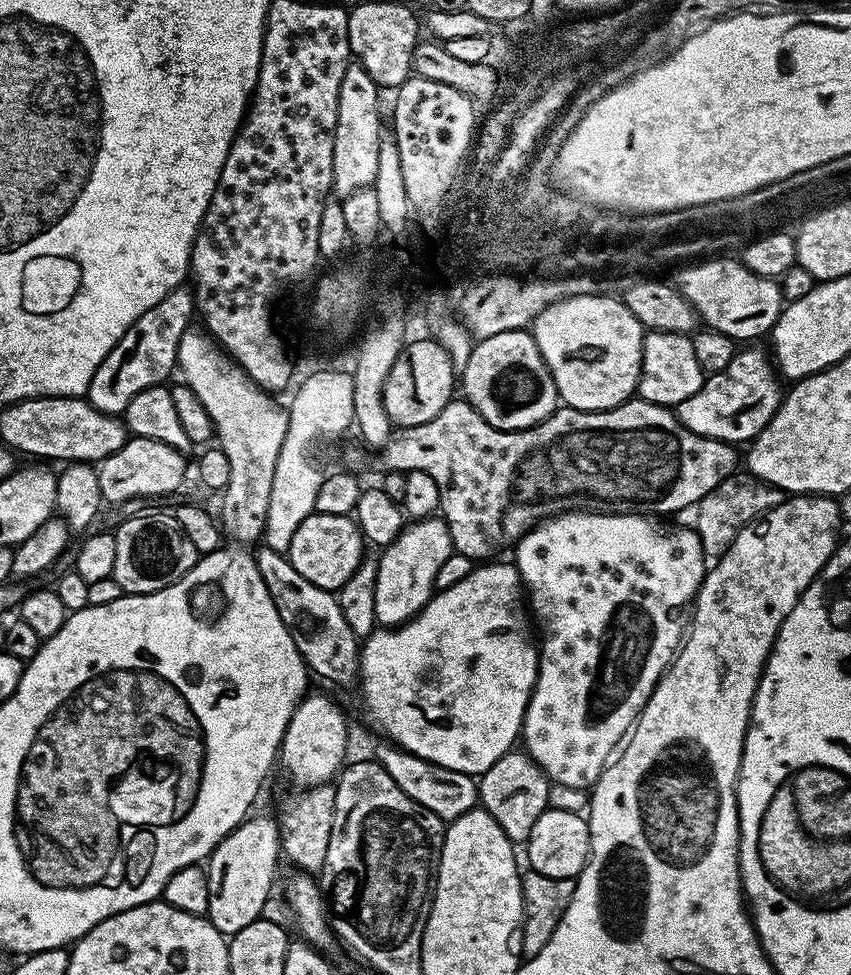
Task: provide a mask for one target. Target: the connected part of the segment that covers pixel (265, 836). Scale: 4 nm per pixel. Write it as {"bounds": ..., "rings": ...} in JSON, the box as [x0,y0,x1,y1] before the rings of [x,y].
{"bounds":[206,816,282,938],"rings":[[[268,816],[245,819],[219,846],[206,861],[208,873],[208,910],[206,918],[231,938],[242,926],[260,919],[262,906],[273,895],[272,883],[276,880],[276,863],[282,860],[280,826]]]}

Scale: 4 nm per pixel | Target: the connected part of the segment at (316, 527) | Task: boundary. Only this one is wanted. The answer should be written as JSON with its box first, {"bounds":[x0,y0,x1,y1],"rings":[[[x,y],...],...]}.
{"bounds":[286,511,364,594],"rings":[[[315,511],[306,518],[306,522],[302,522],[302,526],[298,526],[298,530],[294,530],[294,538],[290,538],[286,555],[290,566],[294,566],[302,578],[314,582],[314,586],[322,590],[336,594],[343,584],[350,582],[350,574],[354,574],[354,570],[364,563],[364,548],[364,535],[351,515],[339,516]]]}

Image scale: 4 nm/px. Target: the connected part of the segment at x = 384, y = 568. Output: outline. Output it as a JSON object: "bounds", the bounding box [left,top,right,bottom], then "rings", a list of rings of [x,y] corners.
{"bounds":[374,519,453,628],"rings":[[[443,519],[417,520],[405,526],[398,538],[379,553],[376,563],[374,610],[377,625],[398,628],[419,614],[434,595],[436,575],[442,562],[446,562],[453,551],[450,530]]]}

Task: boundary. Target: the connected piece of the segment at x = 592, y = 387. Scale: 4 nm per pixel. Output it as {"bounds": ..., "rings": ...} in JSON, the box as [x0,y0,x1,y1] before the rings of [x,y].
{"bounds":[530,294,646,412],"rings":[[[612,294],[566,297],[538,313],[530,331],[567,407],[601,412],[633,399],[640,382],[646,329],[630,314],[623,299]]]}

